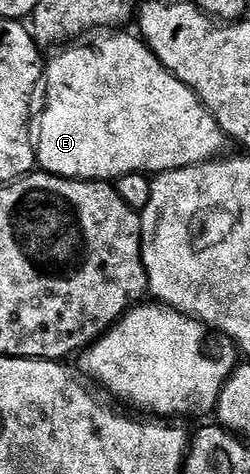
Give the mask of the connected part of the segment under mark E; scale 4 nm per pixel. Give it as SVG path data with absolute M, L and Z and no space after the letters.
M97 31L88 39L80 43L73 43L68 46L58 57L48 58L43 69L43 93L45 89L45 110L41 113L41 126L35 129L35 148L37 151L37 165L46 173L53 173L56 177L70 177L76 181L108 181L116 182L118 177L131 175L132 173L143 173L146 175L156 175L166 173L172 169L182 169L192 165L203 165L212 162L222 156L221 148L227 145L227 138L224 131L219 127L219 123L213 118L208 107L201 102L177 76L154 55L145 44L144 40L136 32L129 31Z

